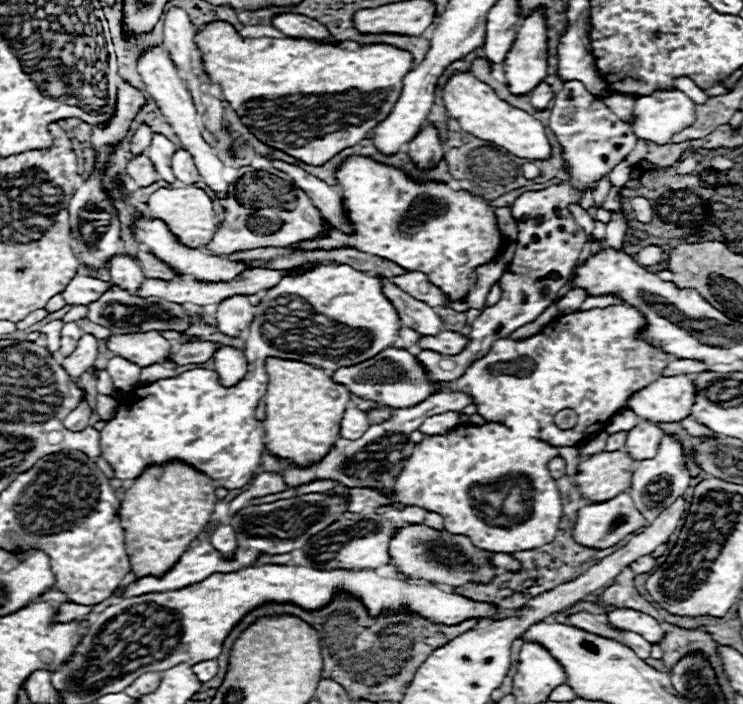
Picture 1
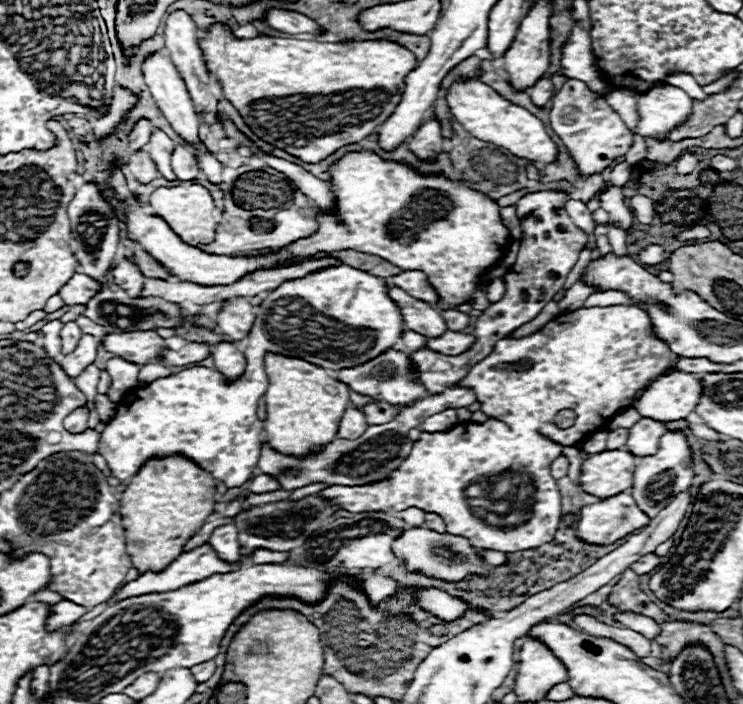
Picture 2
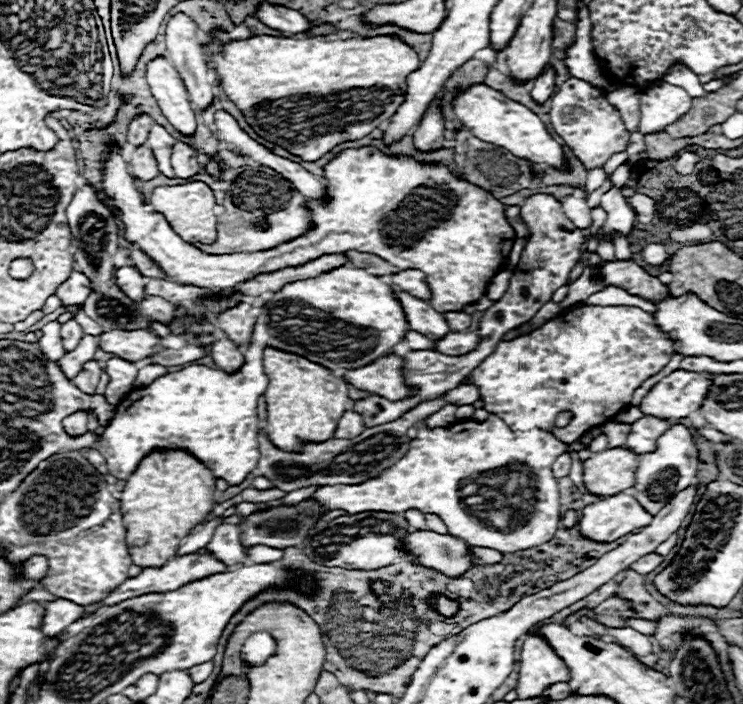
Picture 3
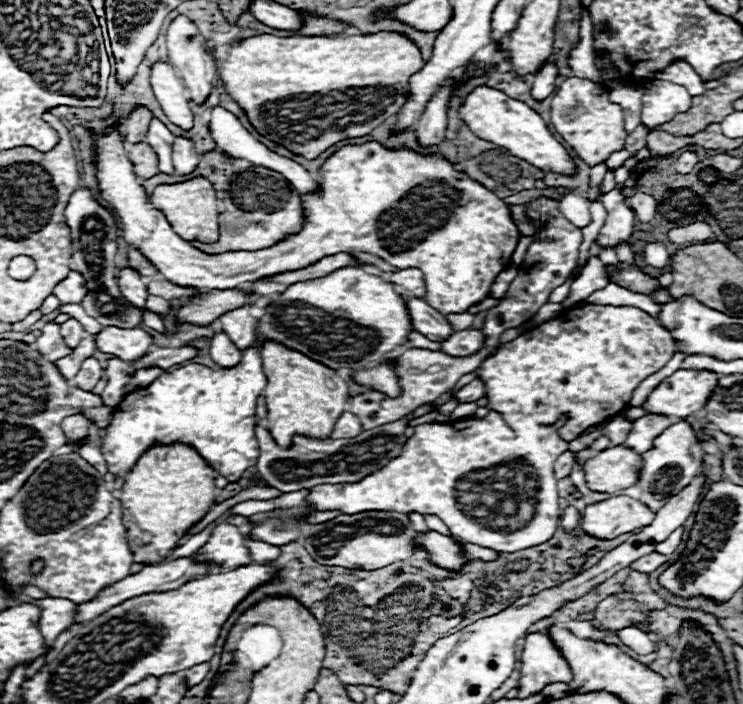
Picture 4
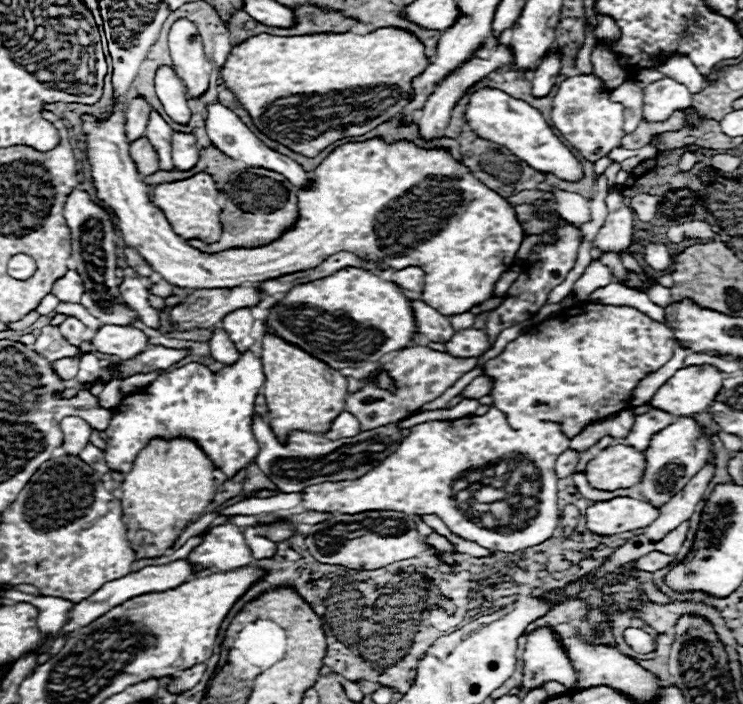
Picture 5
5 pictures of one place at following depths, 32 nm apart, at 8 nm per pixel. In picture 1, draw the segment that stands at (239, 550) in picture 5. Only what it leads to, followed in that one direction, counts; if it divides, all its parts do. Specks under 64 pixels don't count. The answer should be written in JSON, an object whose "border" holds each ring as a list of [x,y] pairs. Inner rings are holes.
{"border":[[[218,526],[212,534],[212,546],[218,548],[224,554],[224,558],[230,558],[236,550],[236,536],[232,526]]]}

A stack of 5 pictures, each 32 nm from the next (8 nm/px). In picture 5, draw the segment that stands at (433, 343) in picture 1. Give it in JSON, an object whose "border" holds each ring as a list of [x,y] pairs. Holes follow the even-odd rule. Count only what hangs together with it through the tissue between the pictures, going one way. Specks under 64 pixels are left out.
{"border":[[[474,328],[456,332],[444,346],[446,346],[446,352],[456,356],[456,358],[480,356],[490,348],[486,332],[484,330],[474,330]]]}

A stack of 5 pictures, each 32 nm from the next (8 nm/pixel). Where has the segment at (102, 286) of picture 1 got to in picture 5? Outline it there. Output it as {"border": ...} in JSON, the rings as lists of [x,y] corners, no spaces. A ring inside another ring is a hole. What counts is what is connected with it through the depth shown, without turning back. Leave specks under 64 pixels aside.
{"border":[[[68,270],[66,276],[54,284],[52,294],[58,296],[60,302],[80,302],[84,294],[84,282],[80,274],[76,270]]]}

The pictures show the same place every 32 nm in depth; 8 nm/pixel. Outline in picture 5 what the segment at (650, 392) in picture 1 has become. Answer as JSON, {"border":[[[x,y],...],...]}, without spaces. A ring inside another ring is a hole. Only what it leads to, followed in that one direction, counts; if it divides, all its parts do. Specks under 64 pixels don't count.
{"border":[[[712,366],[682,368],[668,378],[650,398],[650,408],[662,408],[674,416],[690,416],[710,406],[722,388],[724,374]],[[688,370],[688,374],[684,374]]]}

